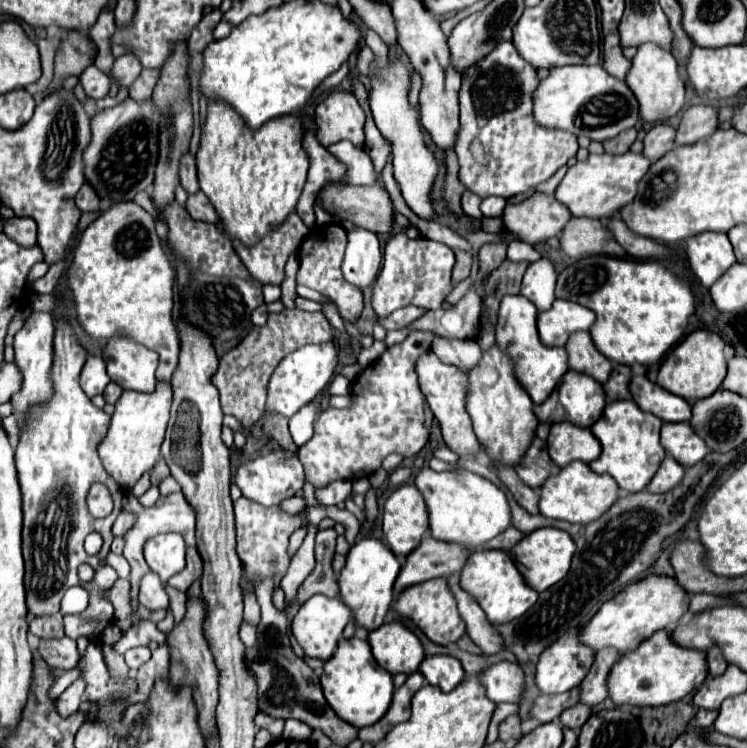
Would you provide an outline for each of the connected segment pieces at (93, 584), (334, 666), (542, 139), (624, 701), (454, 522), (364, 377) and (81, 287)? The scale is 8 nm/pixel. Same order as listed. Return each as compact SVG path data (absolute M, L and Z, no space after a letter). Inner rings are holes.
M59 320L55 324L55 364L51 370L51 380L55 394L45 408L37 408L29 416L29 424L15 450L17 478L23 494L23 558L25 558L25 590L27 590L27 610L33 616L49 616L59 612L59 602L69 586L83 586L89 592L89 606L81 614L63 616L65 636L77 640L85 636L87 640L99 640L103 630L113 620L113 606L101 596L101 590L111 588L117 580L117 572L105 562L109 556L109 546L113 542L111 526L121 512L123 490L105 472L97 456L97 446L105 438L109 428L109 416L95 408L87 394L79 386L79 372L85 364L85 350L77 344L77 338L67 322ZM93 482L105 482L109 492L113 492L115 510L103 518L95 520L87 512L85 496ZM89 532L99 532L103 536L103 548L97 556L87 556L83 550L83 540ZM89 564L95 570L91 582L79 580L79 566Z
M359 638L339 640L337 650L325 662L321 686L335 714L345 722L351 722L355 728L367 728L379 722L389 710L393 698L393 676L387 670L379 668L379 664L375 664L367 640L359 640Z
M503 42L483 58L479 64L469 68L463 74L463 84L459 90L459 104L461 104L461 130L455 152L459 156L459 178L461 182L475 192L477 196L501 196L511 198L529 190L535 190L537 184L549 180L561 166L567 164L569 158L577 154L577 136L567 130L551 130L535 124L533 116L533 94L539 86L537 70L521 58L513 42Z
M659 630L643 640L637 650L621 656L607 678L609 698L615 706L663 706L681 700L707 678L705 654L671 644L669 632Z
M423 468L415 478L415 486L425 498L429 528L435 540L477 550L511 526L511 508L503 490L499 490L491 480L469 470L459 468L455 472L435 472L431 468Z
M411 332L403 342L387 348L375 362L371 362L351 386L351 406L345 410L323 410L319 418L313 422L315 434L313 438L299 448L299 460L305 468L305 480L313 484L313 488L323 488L335 480L357 480L367 478L375 470L381 468L381 462L389 454L401 454L403 458L415 456L429 440L429 430L433 422L431 410L425 406L425 398L417 384L415 362L419 354L431 348L433 332Z
M135 202L113 204L81 234L65 278L75 302L77 320L89 338L93 342L107 342L123 332L159 354L156 378L171 384L179 362L179 338L173 322L175 274L155 232L153 216Z

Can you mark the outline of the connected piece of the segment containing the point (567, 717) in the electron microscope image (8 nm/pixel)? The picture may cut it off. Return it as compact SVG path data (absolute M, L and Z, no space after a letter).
M575 704L575 706L567 708L567 710L559 716L559 720L561 720L561 724L563 724L565 728L571 728L571 730L577 732L577 730L587 722L589 716L591 716L591 708L589 708L589 706L585 706L585 704Z

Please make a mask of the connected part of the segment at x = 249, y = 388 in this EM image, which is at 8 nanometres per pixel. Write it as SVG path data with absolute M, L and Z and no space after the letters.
M299 308L295 310L283 310L279 314L269 314L269 320L265 326L255 326L237 348L229 350L219 360L219 370L213 376L213 384L217 386L221 394L221 406L225 414L233 414L243 428L251 428L265 408L265 396L267 396L267 384L277 368L277 364L283 360L283 356L295 352L297 348L305 344L325 344L335 338L331 324L321 312L303 312Z

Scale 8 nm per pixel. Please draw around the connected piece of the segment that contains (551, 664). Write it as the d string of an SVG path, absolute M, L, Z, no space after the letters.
M577 630L563 634L547 648L539 662L535 682L541 694L561 694L579 686L593 664L593 652L577 640Z

